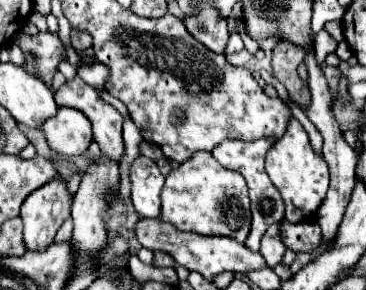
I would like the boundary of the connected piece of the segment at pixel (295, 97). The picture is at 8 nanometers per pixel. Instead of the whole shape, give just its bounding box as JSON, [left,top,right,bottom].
[272,39,310,109]

